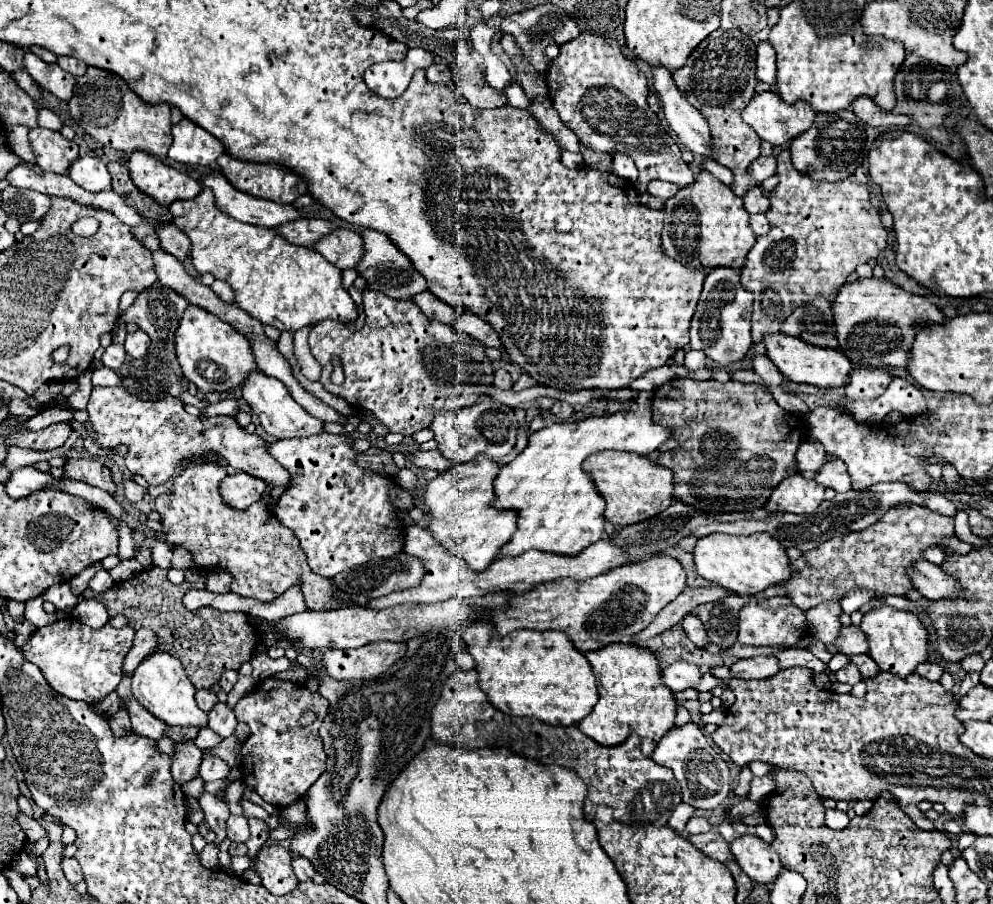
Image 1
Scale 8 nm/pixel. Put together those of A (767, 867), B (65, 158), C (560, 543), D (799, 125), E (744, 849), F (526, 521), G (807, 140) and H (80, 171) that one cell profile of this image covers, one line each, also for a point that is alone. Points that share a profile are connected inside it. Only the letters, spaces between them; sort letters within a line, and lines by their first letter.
A E
B
C F
D
G
H

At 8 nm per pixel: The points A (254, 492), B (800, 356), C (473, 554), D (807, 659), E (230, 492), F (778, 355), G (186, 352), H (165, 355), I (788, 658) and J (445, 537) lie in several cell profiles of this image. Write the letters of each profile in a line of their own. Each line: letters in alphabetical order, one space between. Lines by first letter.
A E
B F
C J
D I
G
H

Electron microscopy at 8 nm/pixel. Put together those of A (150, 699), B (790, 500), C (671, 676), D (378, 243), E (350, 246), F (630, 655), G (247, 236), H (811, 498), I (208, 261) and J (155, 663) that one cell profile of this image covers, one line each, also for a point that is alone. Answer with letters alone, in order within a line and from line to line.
A J
B H
C
D
E
F
G I

